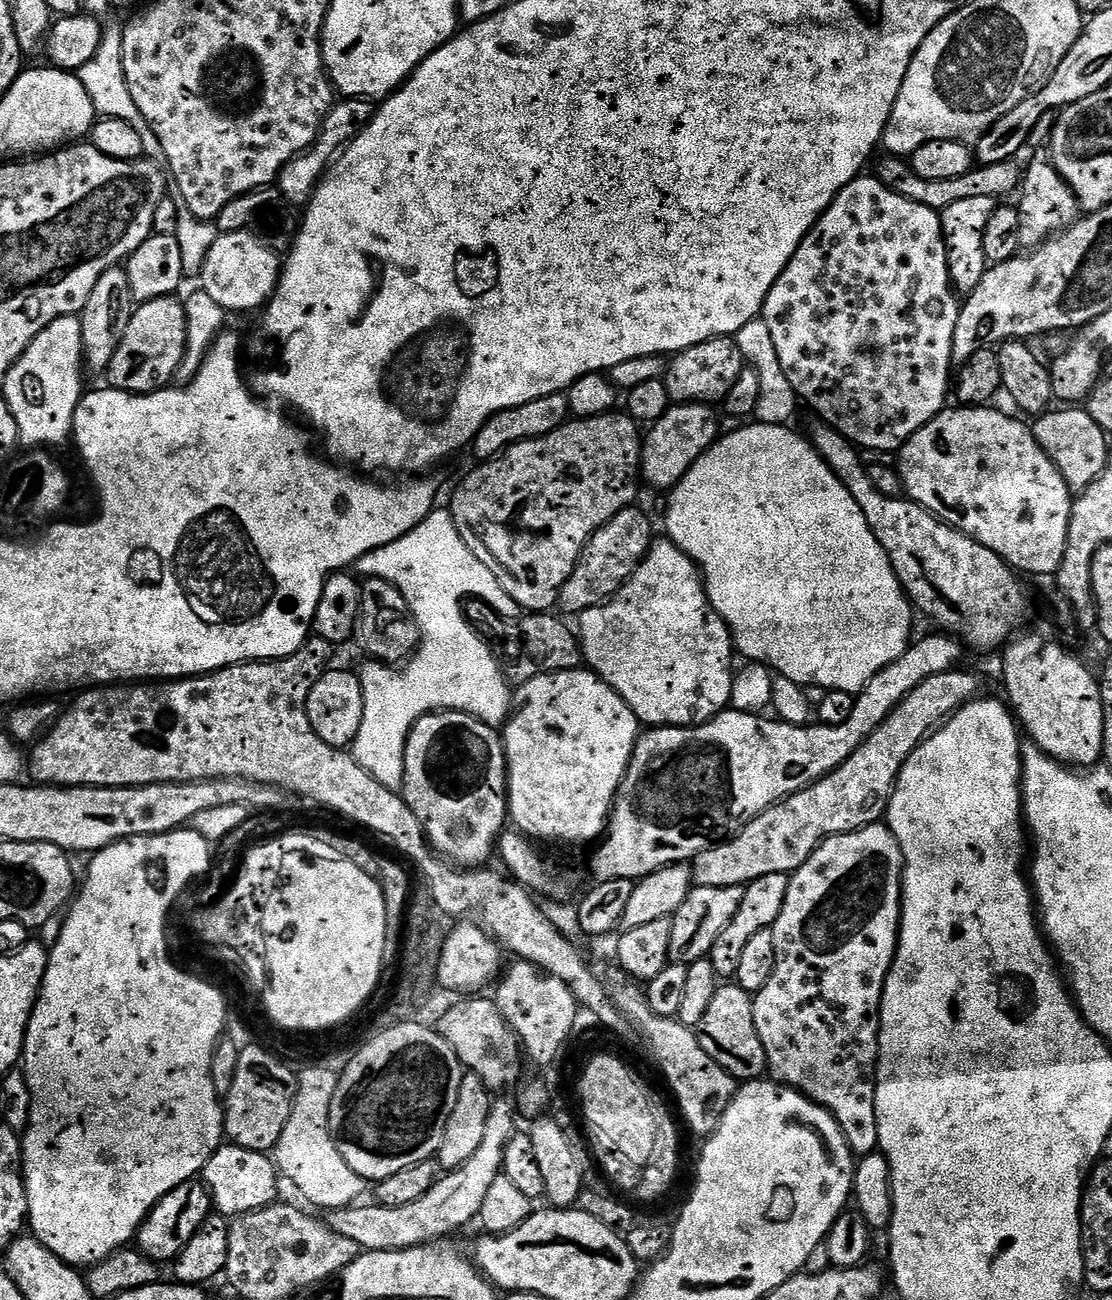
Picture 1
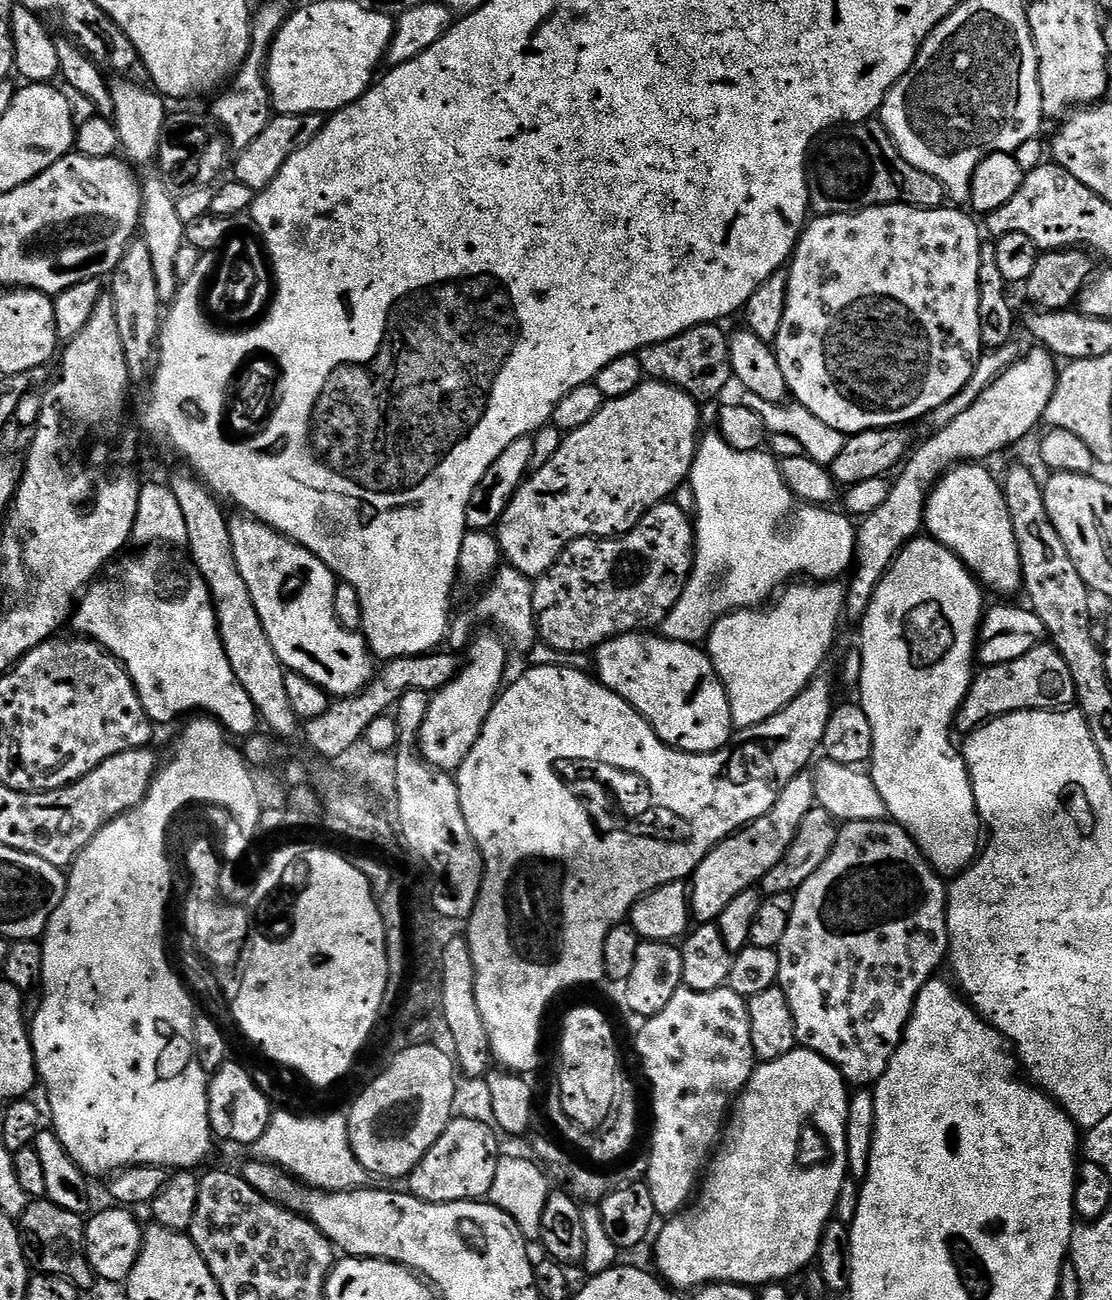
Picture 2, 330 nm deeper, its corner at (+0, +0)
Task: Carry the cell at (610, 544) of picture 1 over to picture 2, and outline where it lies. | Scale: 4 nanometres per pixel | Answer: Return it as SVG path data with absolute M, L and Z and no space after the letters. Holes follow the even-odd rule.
M673 502L655 504L653 508L644 515L635 526L626 533L625 536L613 536L611 538L597 538L594 536L583 536L573 544L565 548L563 554L556 559L554 566L546 570L534 583L534 614L536 615L536 630L541 641L544 640L556 652L588 652L600 647L607 640L612 640L616 636L621 636L627 632L638 632L641 630L652 630L663 625L666 614L678 602L682 590L686 586L688 576L692 573L694 563L694 524L688 516Z

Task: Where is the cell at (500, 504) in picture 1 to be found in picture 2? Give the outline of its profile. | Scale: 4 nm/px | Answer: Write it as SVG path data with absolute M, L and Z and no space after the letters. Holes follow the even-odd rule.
M648 380L630 394L605 402L586 426L567 433L558 454L546 466L535 469L512 495L494 529L501 557L522 574L539 578L554 566L569 544L583 536L625 536L655 504L665 503L671 497L668 495L689 479L701 435L700 408L690 394L662 380Z

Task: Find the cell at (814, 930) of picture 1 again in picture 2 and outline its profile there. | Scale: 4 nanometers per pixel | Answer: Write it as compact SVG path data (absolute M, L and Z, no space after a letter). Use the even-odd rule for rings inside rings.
M885 818L874 822L850 822L836 833L836 841L822 866L802 882L800 889L792 897L790 926L782 934L782 942L776 949L778 954L778 986L790 1002L790 1014L794 1014L794 1034L799 1047L826 1058L843 1074L852 1086L875 1086L884 1077L890 1066L890 1058L900 1045L904 1028L912 1017L912 1003L916 995L926 986L926 982L937 975L940 963L948 956L948 890L941 873L937 872L914 843L912 836L900 824Z

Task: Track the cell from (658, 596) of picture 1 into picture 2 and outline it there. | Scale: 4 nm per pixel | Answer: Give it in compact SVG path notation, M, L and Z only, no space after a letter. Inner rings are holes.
M648 630L627 632L595 649L595 675L600 683L618 694L652 727L662 743L680 752L716 752L725 748L734 735L732 711L720 676L714 670L712 659L703 647L686 642L668 640L662 634Z

